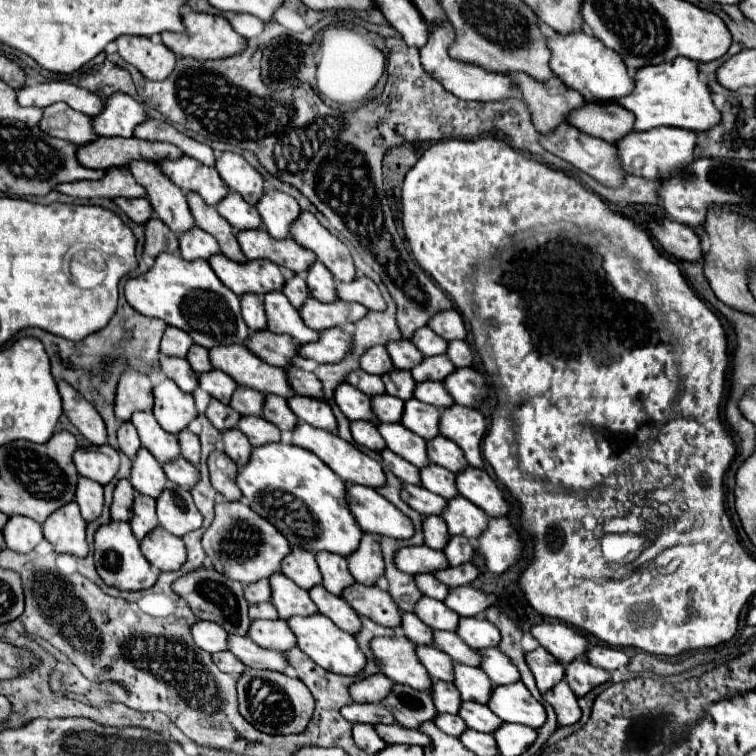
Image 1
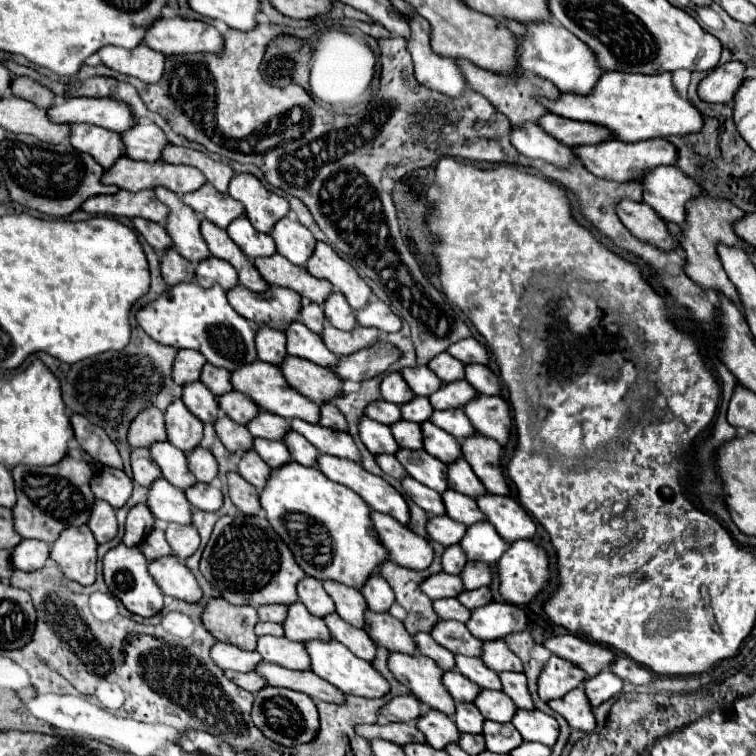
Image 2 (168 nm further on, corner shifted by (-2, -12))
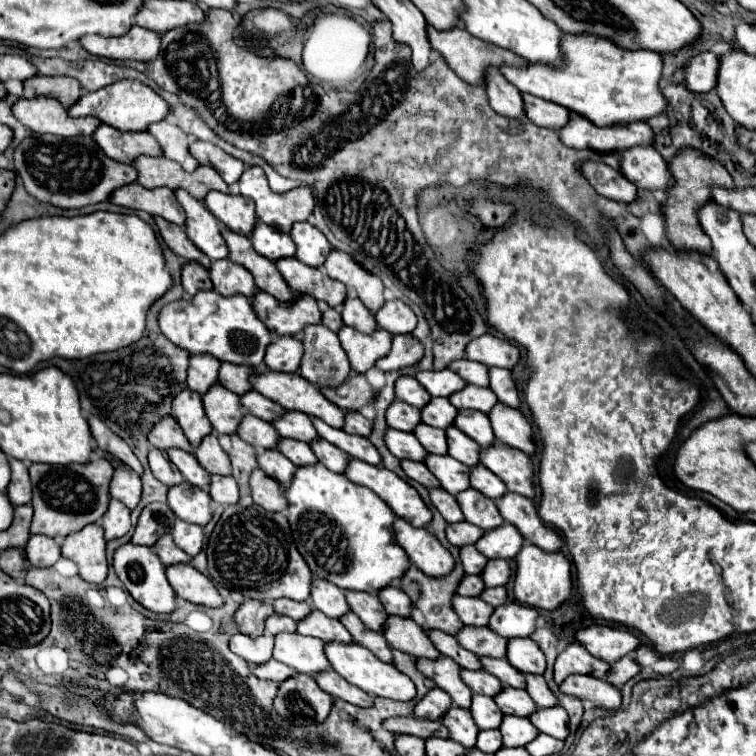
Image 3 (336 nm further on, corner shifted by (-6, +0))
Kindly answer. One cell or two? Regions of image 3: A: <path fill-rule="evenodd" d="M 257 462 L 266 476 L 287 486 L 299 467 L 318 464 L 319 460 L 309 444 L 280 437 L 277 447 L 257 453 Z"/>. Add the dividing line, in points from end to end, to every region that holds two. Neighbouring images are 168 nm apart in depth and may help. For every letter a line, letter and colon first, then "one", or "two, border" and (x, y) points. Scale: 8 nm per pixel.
A: two, border (277, 447), (279, 451), (299, 466)

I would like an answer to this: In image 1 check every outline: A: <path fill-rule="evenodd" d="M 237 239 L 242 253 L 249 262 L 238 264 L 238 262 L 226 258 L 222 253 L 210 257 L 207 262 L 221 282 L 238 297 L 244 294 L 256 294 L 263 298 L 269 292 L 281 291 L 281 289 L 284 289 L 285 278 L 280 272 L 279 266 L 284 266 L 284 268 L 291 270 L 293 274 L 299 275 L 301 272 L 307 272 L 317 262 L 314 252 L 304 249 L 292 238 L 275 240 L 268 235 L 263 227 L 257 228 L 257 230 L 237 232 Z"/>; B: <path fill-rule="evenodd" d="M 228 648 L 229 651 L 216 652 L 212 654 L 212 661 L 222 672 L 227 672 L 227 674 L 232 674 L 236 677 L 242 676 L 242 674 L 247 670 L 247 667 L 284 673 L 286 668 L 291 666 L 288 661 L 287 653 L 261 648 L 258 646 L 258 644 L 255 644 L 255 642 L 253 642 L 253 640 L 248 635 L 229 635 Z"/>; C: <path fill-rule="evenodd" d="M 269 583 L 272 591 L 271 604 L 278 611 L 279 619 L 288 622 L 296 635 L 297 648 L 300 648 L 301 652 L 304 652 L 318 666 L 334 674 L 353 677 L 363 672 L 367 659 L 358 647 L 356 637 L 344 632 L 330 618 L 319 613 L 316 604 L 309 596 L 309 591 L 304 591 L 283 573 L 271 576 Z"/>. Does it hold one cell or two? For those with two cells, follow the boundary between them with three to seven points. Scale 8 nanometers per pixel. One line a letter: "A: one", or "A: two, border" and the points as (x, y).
A: two, border (248, 260), (267, 259), (278, 266)
B: two, border (228, 651), (231, 651), (247, 666)
C: two, border (318, 613), (294, 615), (287, 621)

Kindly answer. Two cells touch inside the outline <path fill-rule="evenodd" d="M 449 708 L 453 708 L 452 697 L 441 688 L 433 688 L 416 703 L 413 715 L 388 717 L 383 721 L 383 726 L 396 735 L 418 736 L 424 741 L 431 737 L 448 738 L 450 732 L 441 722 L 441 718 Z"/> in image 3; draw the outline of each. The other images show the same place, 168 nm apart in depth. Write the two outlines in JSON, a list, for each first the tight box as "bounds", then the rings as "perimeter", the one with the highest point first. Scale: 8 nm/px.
[{"bounds":[413,688,453,721],"perimeter":[[[433,688],[416,703],[413,715],[419,719],[437,721],[444,717],[449,708],[453,708],[452,697],[441,688]]]},{"bounds":[383,715,450,741],"perimeter":[[[414,715],[404,717],[388,717],[383,721],[384,728],[396,735],[408,734],[418,736],[424,741],[431,738],[448,738],[450,732],[441,720],[425,720],[416,718]]]}]

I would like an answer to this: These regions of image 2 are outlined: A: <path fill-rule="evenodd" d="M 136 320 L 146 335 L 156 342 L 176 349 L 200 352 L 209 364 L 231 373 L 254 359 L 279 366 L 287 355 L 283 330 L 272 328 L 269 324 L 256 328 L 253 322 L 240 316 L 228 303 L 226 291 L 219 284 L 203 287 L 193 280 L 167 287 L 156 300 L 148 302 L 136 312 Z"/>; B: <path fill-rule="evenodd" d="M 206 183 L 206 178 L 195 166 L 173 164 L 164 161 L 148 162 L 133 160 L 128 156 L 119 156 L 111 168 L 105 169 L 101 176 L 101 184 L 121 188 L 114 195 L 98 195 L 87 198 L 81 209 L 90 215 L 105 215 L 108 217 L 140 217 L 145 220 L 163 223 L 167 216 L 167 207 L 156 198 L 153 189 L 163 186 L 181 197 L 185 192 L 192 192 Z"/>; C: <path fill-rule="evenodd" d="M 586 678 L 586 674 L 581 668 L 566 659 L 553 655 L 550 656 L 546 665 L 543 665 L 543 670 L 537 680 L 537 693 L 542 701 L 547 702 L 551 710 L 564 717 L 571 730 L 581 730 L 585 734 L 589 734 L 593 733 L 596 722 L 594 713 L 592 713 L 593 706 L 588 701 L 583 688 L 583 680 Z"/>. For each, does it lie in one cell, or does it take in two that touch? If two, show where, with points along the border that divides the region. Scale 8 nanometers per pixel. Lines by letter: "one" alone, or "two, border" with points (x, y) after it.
A: two, border (256, 328), (254, 330), (254, 346), (257, 358)
B: two, border (121, 189), (129, 189), (131, 191), (146, 188), (152, 189)
C: two, border (582, 685), (570, 689), (547, 703)

